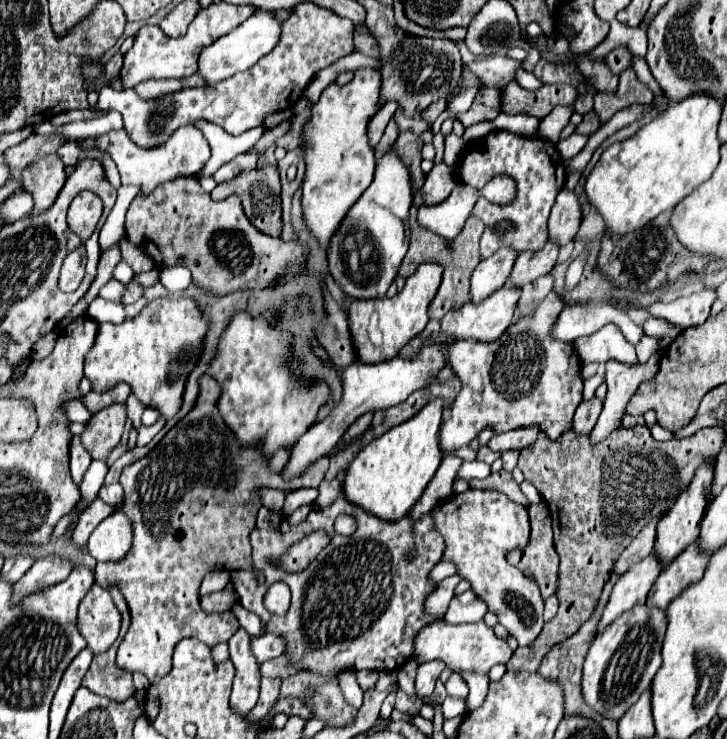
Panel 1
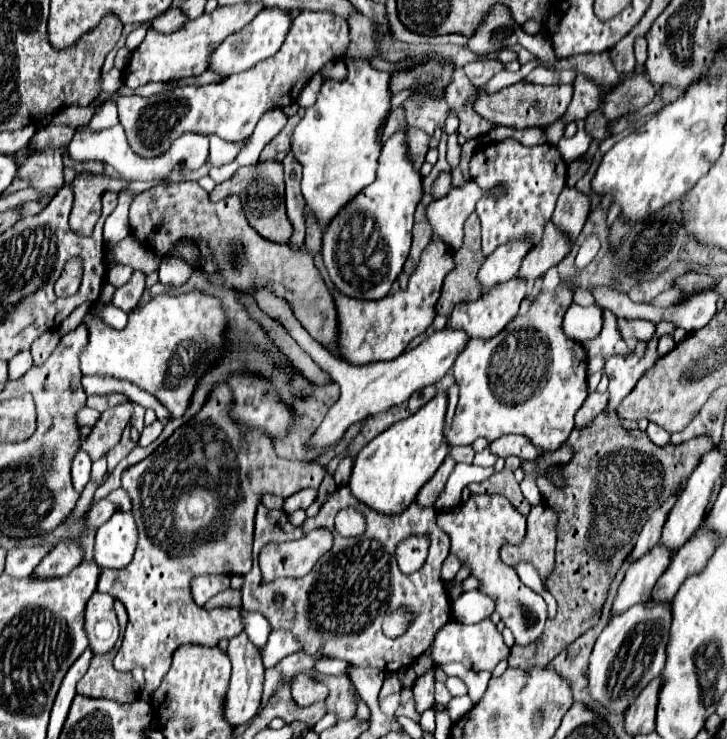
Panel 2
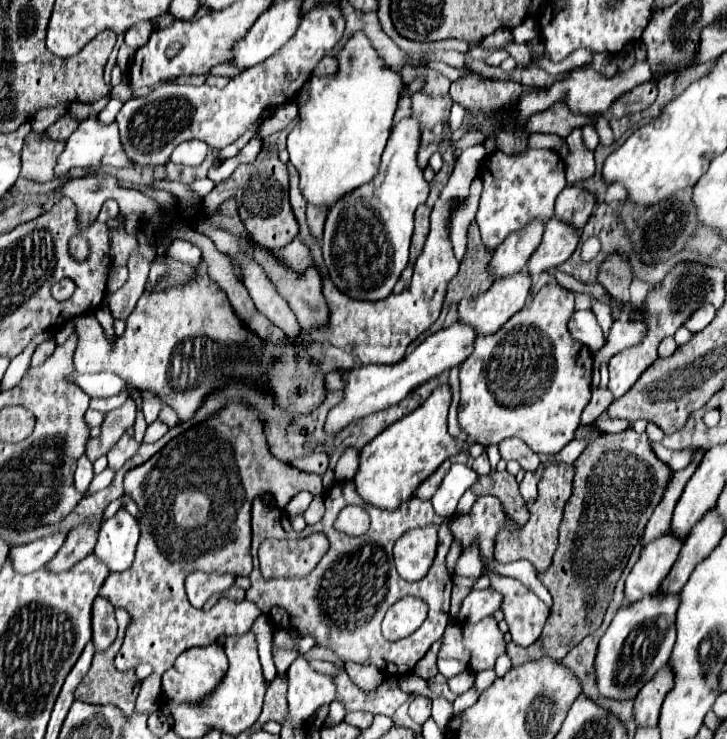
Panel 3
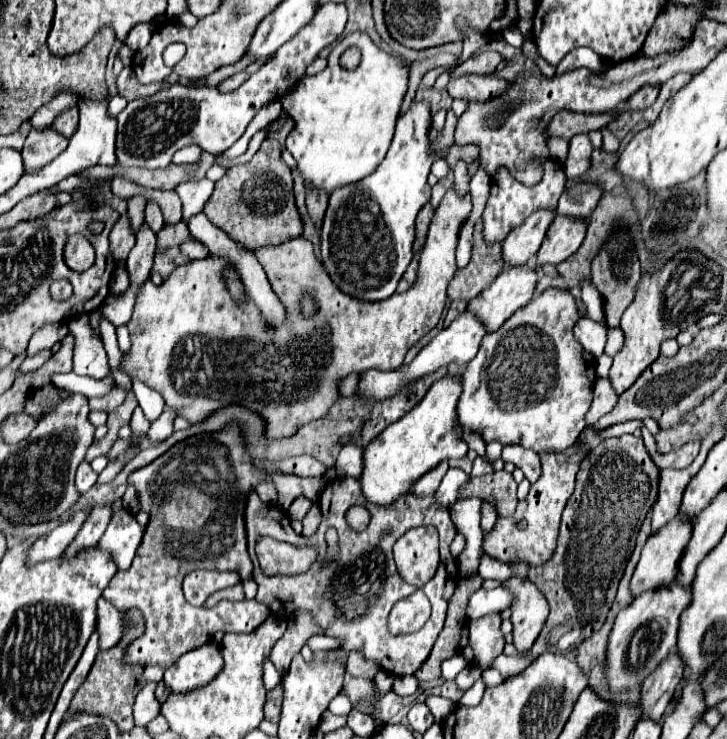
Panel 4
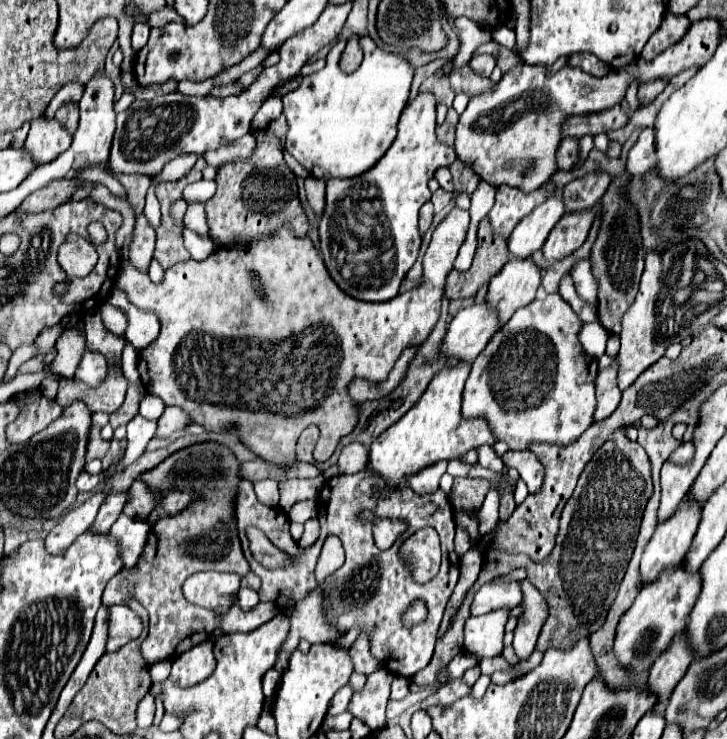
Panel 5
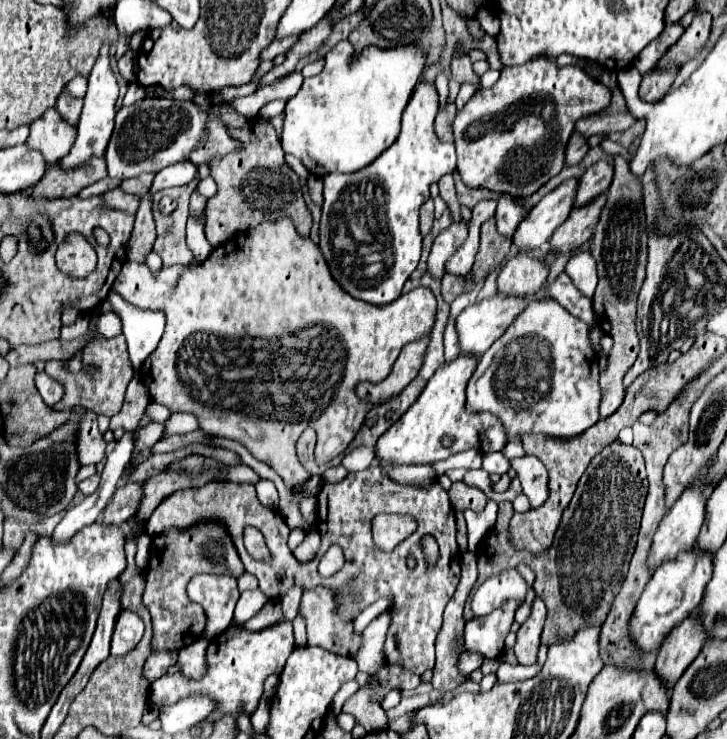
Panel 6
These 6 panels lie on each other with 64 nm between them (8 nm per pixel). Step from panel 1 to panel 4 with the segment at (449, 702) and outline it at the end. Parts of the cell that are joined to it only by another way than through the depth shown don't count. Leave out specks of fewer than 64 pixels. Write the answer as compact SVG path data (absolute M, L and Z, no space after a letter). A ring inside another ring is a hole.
M478 680L470 690L464 692L464 696L458 700L458 706L474 706L474 704L478 704L480 698L482 698L482 692L484 692L484 684L482 684L482 680Z

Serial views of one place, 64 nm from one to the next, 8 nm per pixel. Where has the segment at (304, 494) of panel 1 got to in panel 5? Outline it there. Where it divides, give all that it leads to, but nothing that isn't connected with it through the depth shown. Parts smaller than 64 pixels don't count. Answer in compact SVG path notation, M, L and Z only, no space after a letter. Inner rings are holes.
M300 500L300 502L296 502L296 504L290 508L288 518L290 518L292 522L304 524L308 518L312 518L312 516L316 516L316 514L318 514L318 502L316 502L316 500Z

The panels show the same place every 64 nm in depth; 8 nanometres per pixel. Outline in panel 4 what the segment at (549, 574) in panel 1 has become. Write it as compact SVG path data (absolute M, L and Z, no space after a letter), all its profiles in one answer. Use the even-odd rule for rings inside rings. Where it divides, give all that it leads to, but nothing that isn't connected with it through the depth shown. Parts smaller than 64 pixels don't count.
M568 448L568 452L544 452L540 456L542 460L542 476L536 484L532 484L532 490L526 500L522 500L516 508L516 514L512 518L500 518L496 522L496 528L484 538L484 552L500 562L514 562L524 560L530 566L542 566L546 564L556 548L558 528L560 528L560 516L568 502L568 498L574 492L574 478L580 466L580 460L586 456L586 450ZM526 520L526 528L518 528L516 522Z

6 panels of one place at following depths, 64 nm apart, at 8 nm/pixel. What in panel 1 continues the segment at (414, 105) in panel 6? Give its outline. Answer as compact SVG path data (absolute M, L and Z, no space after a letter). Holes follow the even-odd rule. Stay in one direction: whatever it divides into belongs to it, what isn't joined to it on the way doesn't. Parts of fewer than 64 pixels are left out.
M392 148L378 160L376 174L368 190L360 196L360 200L350 208L344 224L340 224L332 244L328 248L328 262L332 278L340 284L340 288L350 298L380 298L390 288L394 276L398 274L398 266L408 250L408 210L412 204L412 186L408 180L408 168L400 164L400 158L392 152Z

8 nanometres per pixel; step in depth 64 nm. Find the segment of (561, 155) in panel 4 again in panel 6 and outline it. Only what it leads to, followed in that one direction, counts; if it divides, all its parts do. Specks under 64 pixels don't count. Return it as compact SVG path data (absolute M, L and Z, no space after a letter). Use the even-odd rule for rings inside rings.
M570 136L570 144L566 148L566 166L574 166L578 164L588 152L586 146L586 138L584 136Z

